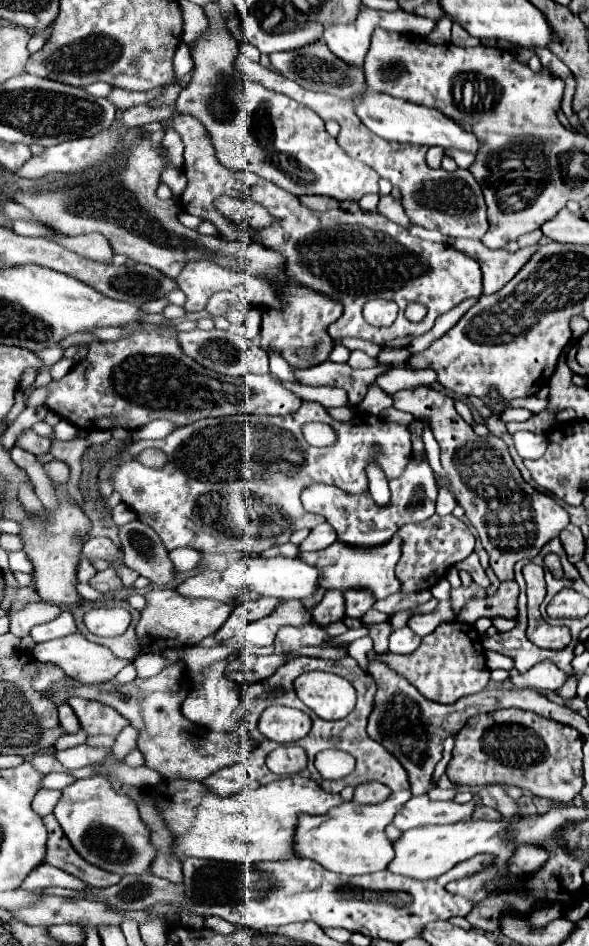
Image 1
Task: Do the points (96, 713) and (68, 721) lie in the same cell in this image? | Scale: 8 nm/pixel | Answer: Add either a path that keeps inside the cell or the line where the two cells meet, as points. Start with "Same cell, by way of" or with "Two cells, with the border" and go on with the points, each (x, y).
Two cells, with the border (67, 701), (67, 703), (72, 707), (72, 710), (74, 710), (74, 712), (76, 713), (78, 720), (80, 721), (81, 730)

